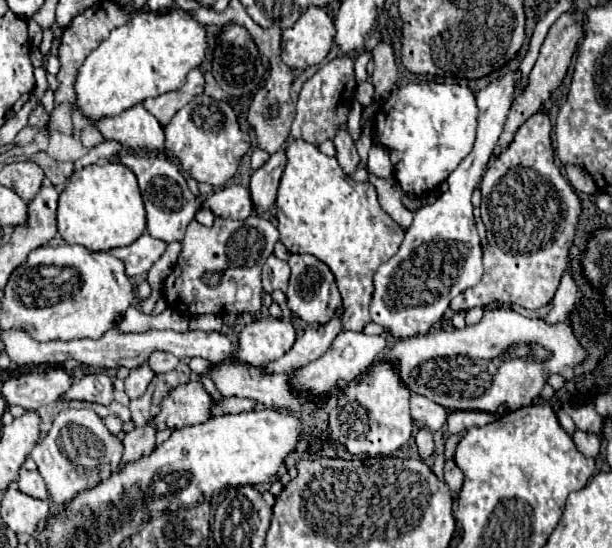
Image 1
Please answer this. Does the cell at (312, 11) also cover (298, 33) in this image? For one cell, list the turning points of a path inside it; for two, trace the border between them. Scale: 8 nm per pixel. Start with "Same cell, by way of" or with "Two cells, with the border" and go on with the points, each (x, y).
Same cell, by way of (303, 22)

